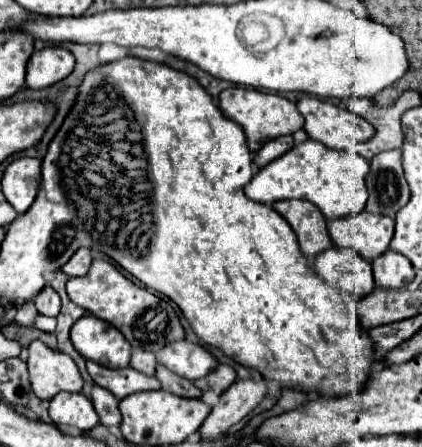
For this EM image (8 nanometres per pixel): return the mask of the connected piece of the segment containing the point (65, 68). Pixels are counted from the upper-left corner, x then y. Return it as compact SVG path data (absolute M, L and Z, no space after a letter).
M63 47L35 51L27 63L27 87L43 89L65 79L75 67L75 57Z

